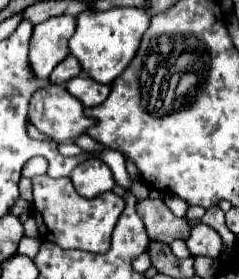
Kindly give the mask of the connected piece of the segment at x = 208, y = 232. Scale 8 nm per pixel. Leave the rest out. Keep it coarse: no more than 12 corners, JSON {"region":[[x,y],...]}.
{"region":[[198,224],[186,240],[192,256],[218,258],[220,234]]}

